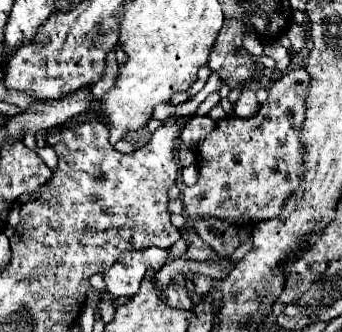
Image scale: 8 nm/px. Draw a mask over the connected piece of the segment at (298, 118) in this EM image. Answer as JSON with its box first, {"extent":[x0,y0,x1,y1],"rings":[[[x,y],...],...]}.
{"extent":[183,68,309,262],"rings":[[[305,68],[291,70],[275,80],[275,84],[269,88],[269,100],[261,104],[259,112],[253,118],[225,118],[217,122],[217,128],[199,144],[197,148],[197,168],[199,168],[199,180],[183,190],[183,204],[187,212],[187,230],[189,230],[189,250],[187,258],[205,262],[213,260],[215,254],[195,236],[193,232],[193,220],[195,218],[207,218],[215,216],[221,220],[227,220],[237,226],[253,226],[257,222],[277,218],[277,214],[283,210],[289,196],[301,190],[303,182],[303,144],[301,144],[301,126],[305,118],[305,96],[309,90],[309,74]]]}

